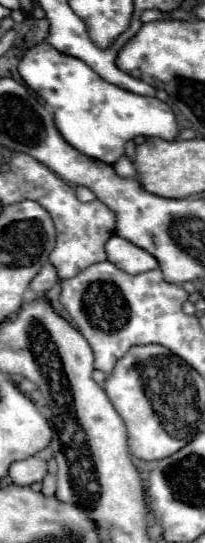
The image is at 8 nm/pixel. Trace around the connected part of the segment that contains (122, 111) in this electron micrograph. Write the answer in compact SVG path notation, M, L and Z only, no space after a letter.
M45 42L25 52L19 62L19 74L55 110L55 124L61 136L89 158L115 164L125 152L125 142L135 136L175 140L179 134L175 114L165 102L127 92L103 80L81 60L63 56Z

